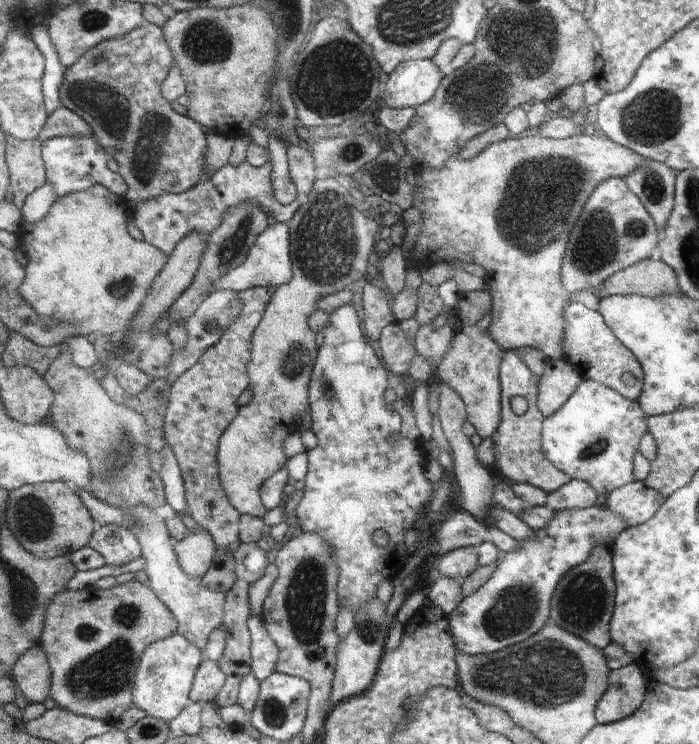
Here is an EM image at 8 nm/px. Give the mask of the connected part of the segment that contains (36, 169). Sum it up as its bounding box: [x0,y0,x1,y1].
[6,135,46,210]

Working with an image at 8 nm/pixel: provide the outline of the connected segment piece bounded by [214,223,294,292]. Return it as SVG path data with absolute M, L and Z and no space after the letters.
M273 223L272 228L267 228L259 236L258 242L251 248L250 254L247 255L246 262L242 263L234 271L228 272L218 284L216 290L234 290L243 291L254 287L276 287L282 284L288 284L292 280L294 268L291 260L290 250L290 228L288 224Z

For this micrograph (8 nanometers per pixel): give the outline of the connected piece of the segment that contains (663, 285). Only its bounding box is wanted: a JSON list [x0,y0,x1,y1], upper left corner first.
[603,260,681,296]

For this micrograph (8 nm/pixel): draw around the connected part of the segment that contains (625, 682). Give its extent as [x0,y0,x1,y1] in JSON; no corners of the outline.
[596,665,648,725]

